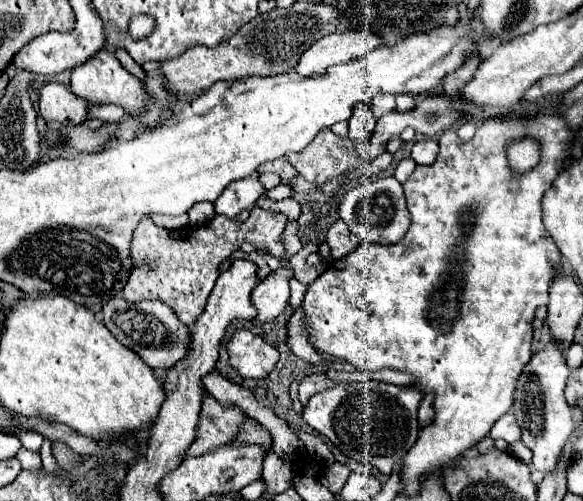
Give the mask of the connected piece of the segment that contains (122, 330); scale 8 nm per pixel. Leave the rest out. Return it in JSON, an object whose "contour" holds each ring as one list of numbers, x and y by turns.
{"contour":[[114,298,104,304,102,314,104,314,104,326,126,348,136,352,154,370,166,370,186,356,186,348,190,344,188,328,182,322,178,324,178,318,174,316,174,312,166,304,152,302,152,300,130,304,124,298]]}

